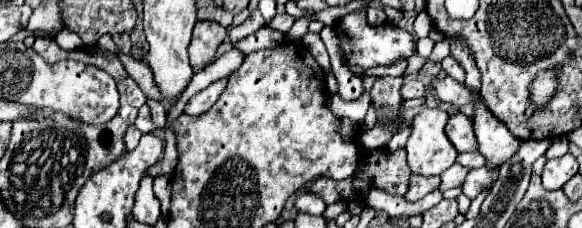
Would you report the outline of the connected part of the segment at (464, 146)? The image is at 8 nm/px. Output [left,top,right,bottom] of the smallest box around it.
[445,112,477,152]

